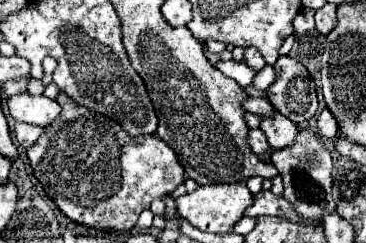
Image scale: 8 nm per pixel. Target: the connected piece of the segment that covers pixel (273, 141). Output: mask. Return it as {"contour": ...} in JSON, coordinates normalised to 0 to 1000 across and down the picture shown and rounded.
{"contour":[[[757,469],[746,486],[719,486],[713,535],[724,543],[746,617],[790,609],[795,593],[806,593],[806,568],[817,551],[817,527],[768,469]]]}

